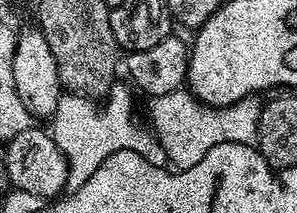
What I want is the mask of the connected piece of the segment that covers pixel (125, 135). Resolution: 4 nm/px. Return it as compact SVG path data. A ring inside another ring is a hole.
M121 82L114 83L109 89L107 95L98 102L96 99L88 96L81 96L78 92L65 92L55 106L51 117L51 135L55 146L63 150L65 161L69 163L69 183L70 189L83 186L99 166L115 150L135 150L147 162L152 164L164 165L166 156L163 146L144 124L137 124L133 117L133 100L127 89L121 85ZM102 103L102 104L101 104Z

